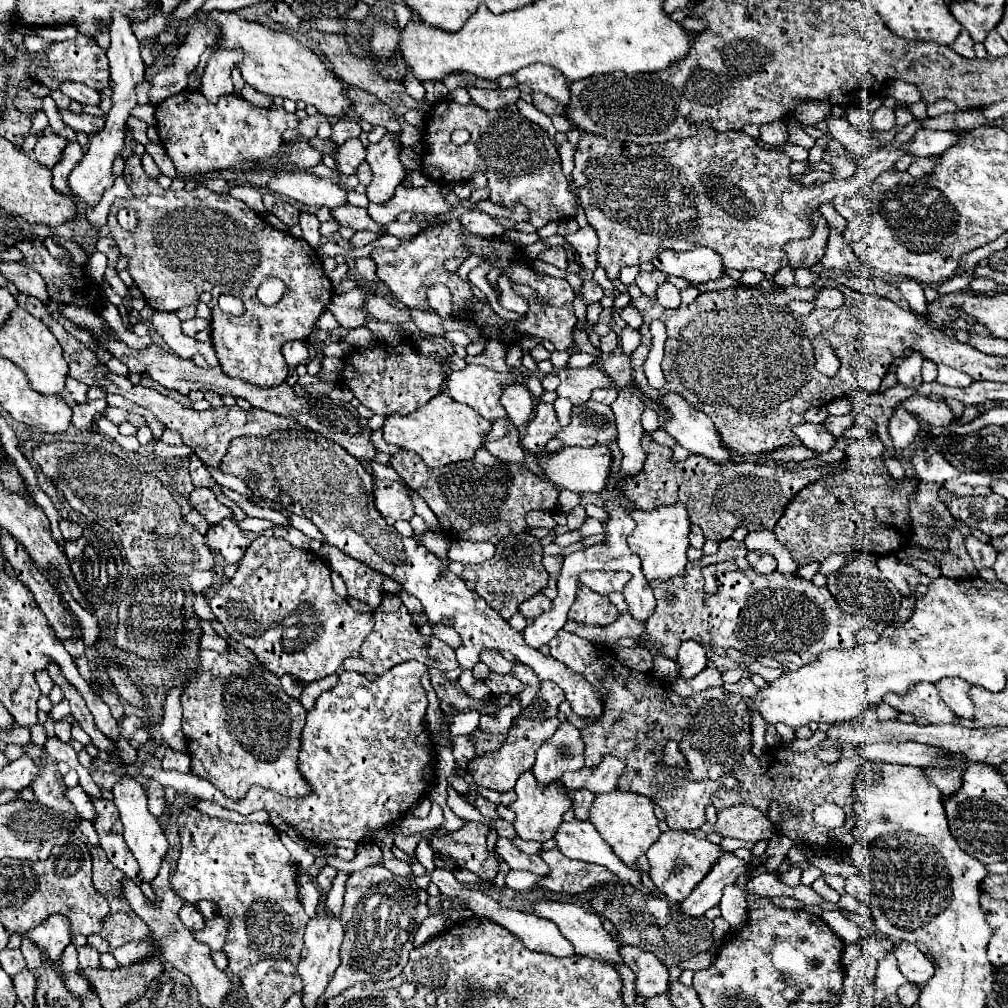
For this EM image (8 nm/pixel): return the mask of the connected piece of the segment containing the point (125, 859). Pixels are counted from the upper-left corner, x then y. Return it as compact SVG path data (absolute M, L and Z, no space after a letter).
M93 800L93 806L97 810L97 818L93 820L95 830L99 834L99 844L105 850L107 858L135 884L139 884L139 888L143 890L143 894L157 902L157 894L153 892L153 888L149 884L145 884L141 880L141 872L137 868L137 860L133 858L133 854L129 852L125 840L123 840L123 824L119 820L119 812L115 808L113 802L109 800Z

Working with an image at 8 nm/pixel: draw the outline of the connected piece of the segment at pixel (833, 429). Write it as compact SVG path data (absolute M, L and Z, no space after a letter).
M855 414L829 416L829 418L827 418L827 422L825 422L825 428L827 428L833 436L841 438L841 436L843 436L843 430L845 430L845 428L849 428L849 426L853 426L853 420L855 420Z

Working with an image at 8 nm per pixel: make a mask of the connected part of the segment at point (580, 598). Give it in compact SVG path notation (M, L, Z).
M579 588L575 602L567 614L569 620L579 624L593 624L593 626L607 626L613 624L619 612L609 602L607 596L601 596L589 588Z

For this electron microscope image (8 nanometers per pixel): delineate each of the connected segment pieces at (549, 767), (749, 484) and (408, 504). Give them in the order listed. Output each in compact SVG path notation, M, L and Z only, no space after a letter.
M569 722L561 724L555 734L537 750L533 766L537 786L545 788L557 782L563 772L583 768L583 748L585 744L581 740L581 732Z
M643 434L643 452L645 464L643 470L633 478L615 478L621 476L621 450L615 440L607 444L611 450L613 462L609 480L617 480L617 490L625 496L633 510L655 510L659 506L683 502L689 512L689 522L701 526L705 538L721 542L731 538L731 534L743 526L749 532L755 530L773 530L779 522L781 514L785 512L787 504L793 500L797 492L805 486L829 476L839 474L845 468L845 462L839 464L825 464L813 468L785 468L773 460L765 458L745 458L745 460L727 460L727 462L713 462L699 454L689 454L683 462L673 462L673 450L659 446L651 434Z
M381 480L375 484L375 506L383 516L391 516L393 520L411 520L415 514L413 502L411 502L411 488L403 482L393 480Z

